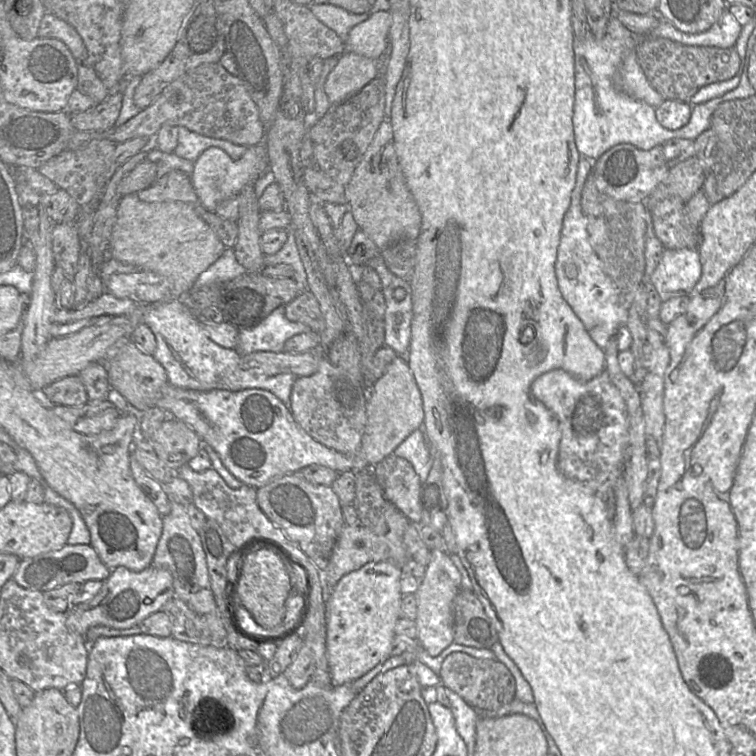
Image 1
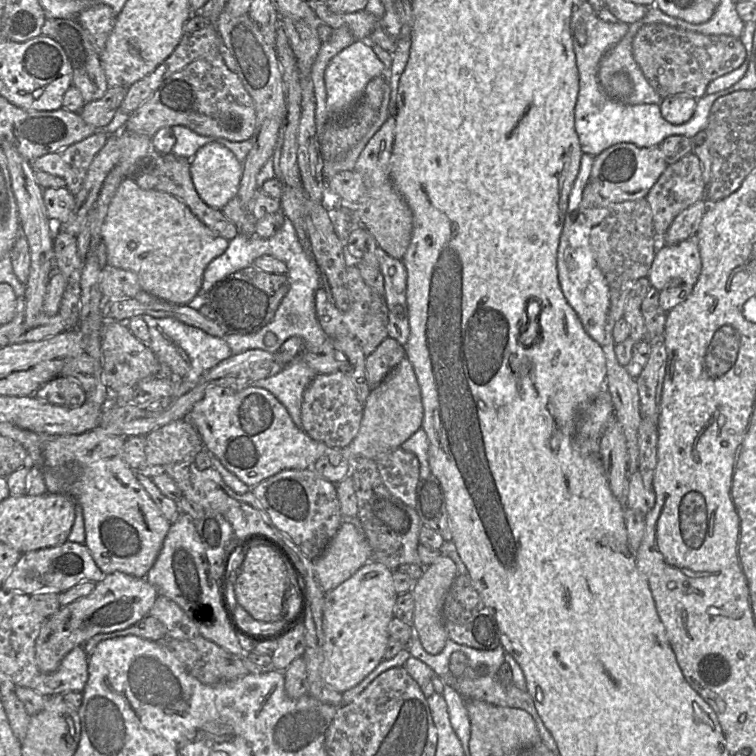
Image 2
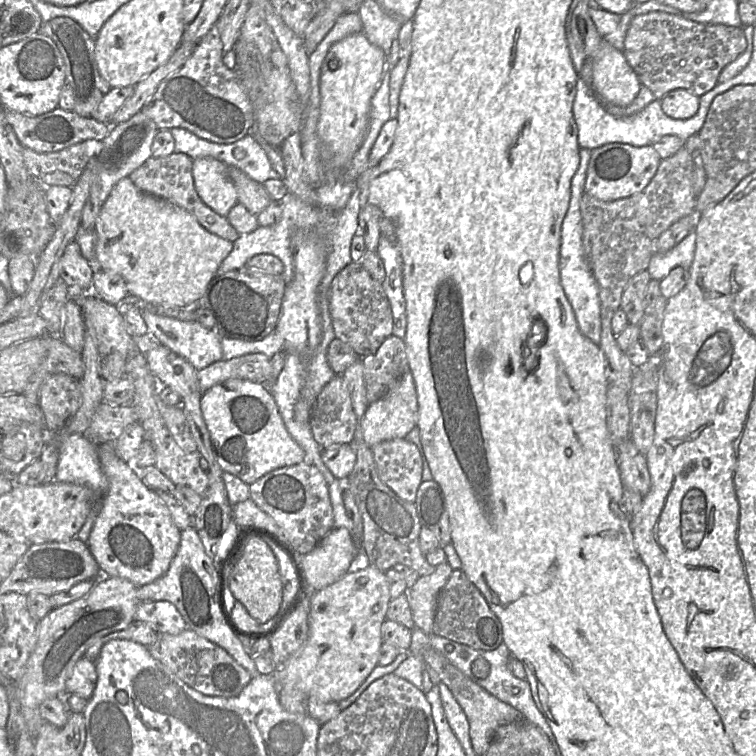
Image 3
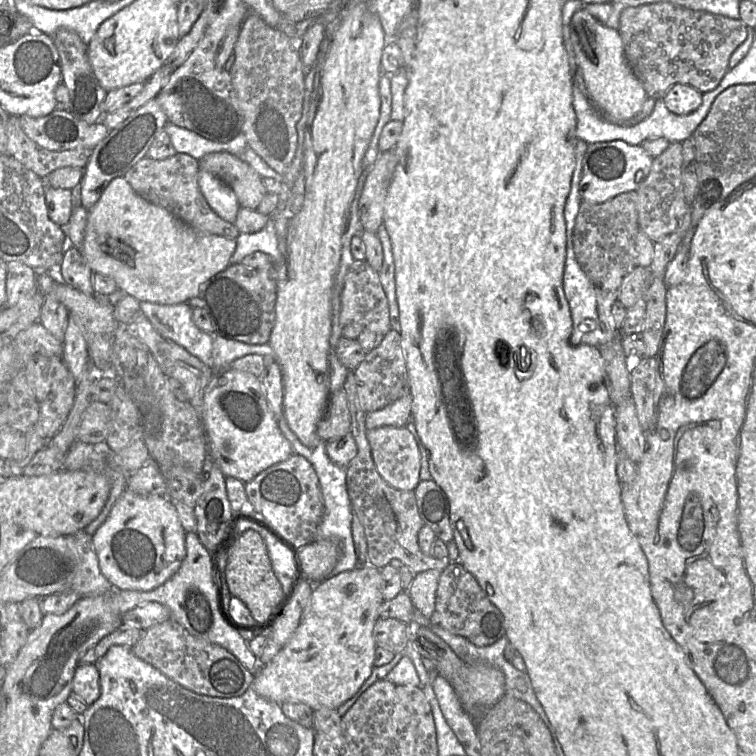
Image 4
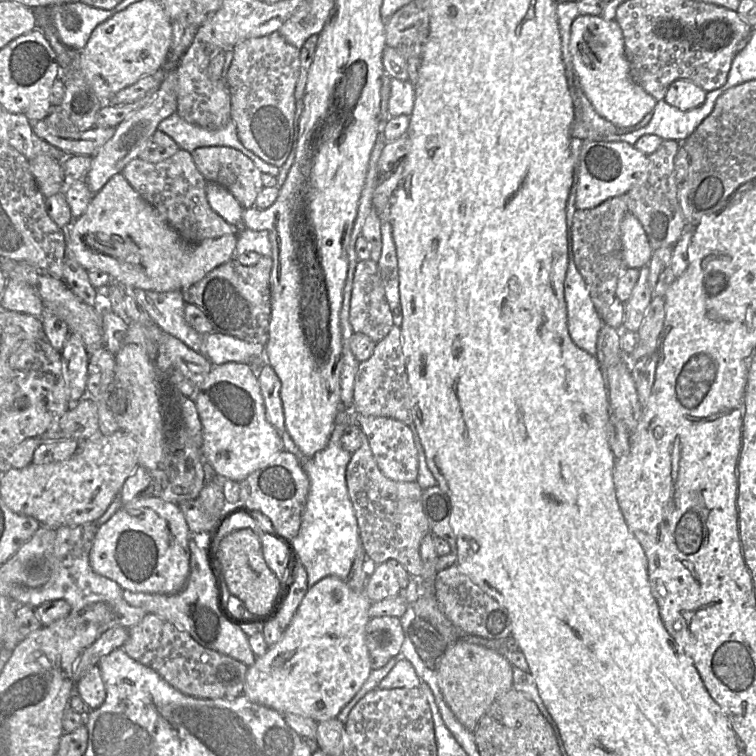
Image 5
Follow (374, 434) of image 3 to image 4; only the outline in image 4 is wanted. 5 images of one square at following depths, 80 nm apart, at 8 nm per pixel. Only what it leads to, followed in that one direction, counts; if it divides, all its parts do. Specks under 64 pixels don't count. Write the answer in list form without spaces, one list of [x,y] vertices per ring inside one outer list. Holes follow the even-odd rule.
[[[406,393],[384,408],[366,413],[365,427],[367,430],[383,426],[403,427],[409,421],[412,421],[412,396]]]

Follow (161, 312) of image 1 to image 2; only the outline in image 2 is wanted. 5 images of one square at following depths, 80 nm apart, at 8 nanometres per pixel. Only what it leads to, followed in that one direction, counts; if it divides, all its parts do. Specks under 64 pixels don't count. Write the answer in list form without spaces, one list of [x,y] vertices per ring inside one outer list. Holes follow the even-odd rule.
[[[148,314],[141,317],[148,325],[149,346],[156,358],[179,379],[198,378],[233,355],[224,338],[212,336],[198,327],[185,324],[173,317],[156,318]],[[299,354],[276,375],[255,380],[249,386],[264,388],[272,393],[287,409],[294,424],[302,428],[303,394],[316,375],[317,372]]]

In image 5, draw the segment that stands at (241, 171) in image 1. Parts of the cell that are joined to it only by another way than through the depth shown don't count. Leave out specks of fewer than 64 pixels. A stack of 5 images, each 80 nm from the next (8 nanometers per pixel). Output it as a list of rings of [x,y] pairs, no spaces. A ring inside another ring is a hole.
[[[207,182],[206,196],[210,207],[231,225],[242,227],[244,208],[238,200],[223,186]]]

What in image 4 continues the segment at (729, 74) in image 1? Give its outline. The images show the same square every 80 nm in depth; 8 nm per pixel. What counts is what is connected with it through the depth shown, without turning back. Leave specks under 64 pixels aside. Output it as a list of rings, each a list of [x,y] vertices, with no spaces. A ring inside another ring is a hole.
[[[669,2],[627,7],[622,10],[619,23],[627,62],[654,100],[662,100],[675,84],[692,86],[701,93],[715,89],[729,70],[730,56],[745,41],[749,29],[752,28],[740,18],[691,10]]]

